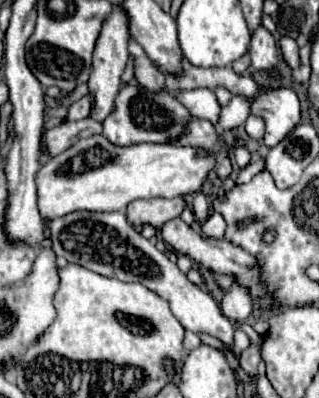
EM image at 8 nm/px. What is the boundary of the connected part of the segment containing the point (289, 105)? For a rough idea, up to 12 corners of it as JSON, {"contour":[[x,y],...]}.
{"contour":[[270,88],[254,100],[266,122],[264,144],[276,146],[298,122],[290,88]]}

